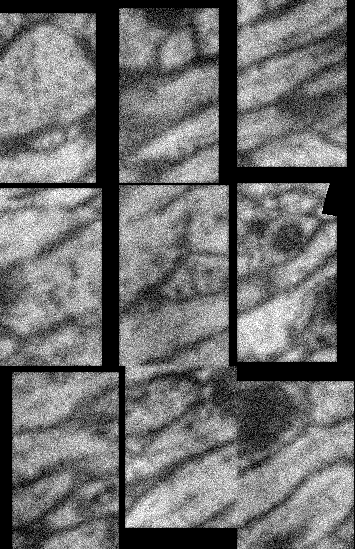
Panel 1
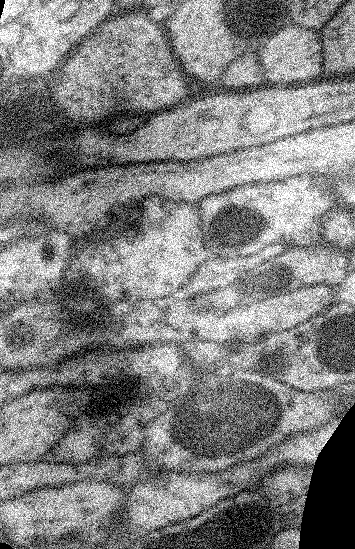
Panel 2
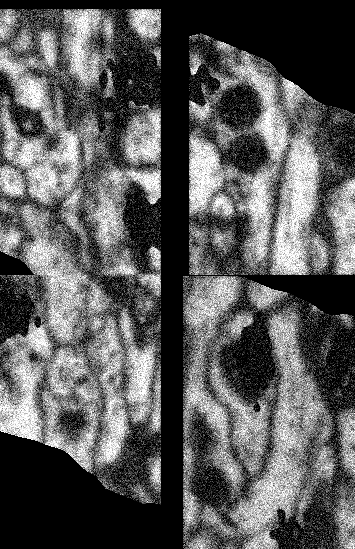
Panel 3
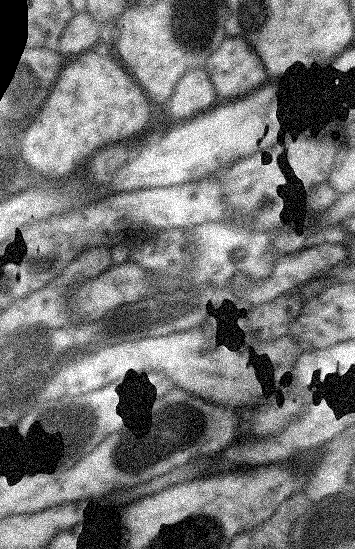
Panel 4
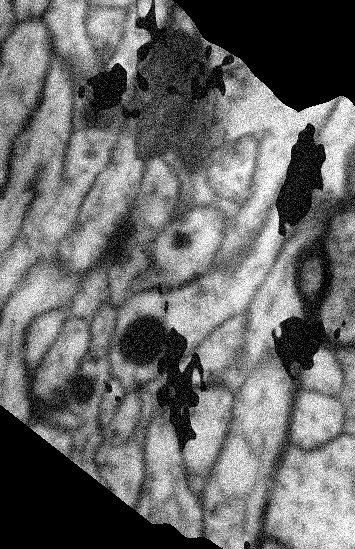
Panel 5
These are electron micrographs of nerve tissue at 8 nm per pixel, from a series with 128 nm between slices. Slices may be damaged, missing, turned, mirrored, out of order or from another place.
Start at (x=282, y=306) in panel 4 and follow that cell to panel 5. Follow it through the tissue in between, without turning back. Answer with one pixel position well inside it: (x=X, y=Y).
(x=93, y=291)

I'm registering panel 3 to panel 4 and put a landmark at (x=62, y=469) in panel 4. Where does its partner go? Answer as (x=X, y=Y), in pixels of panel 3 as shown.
(x=211, y=361)

